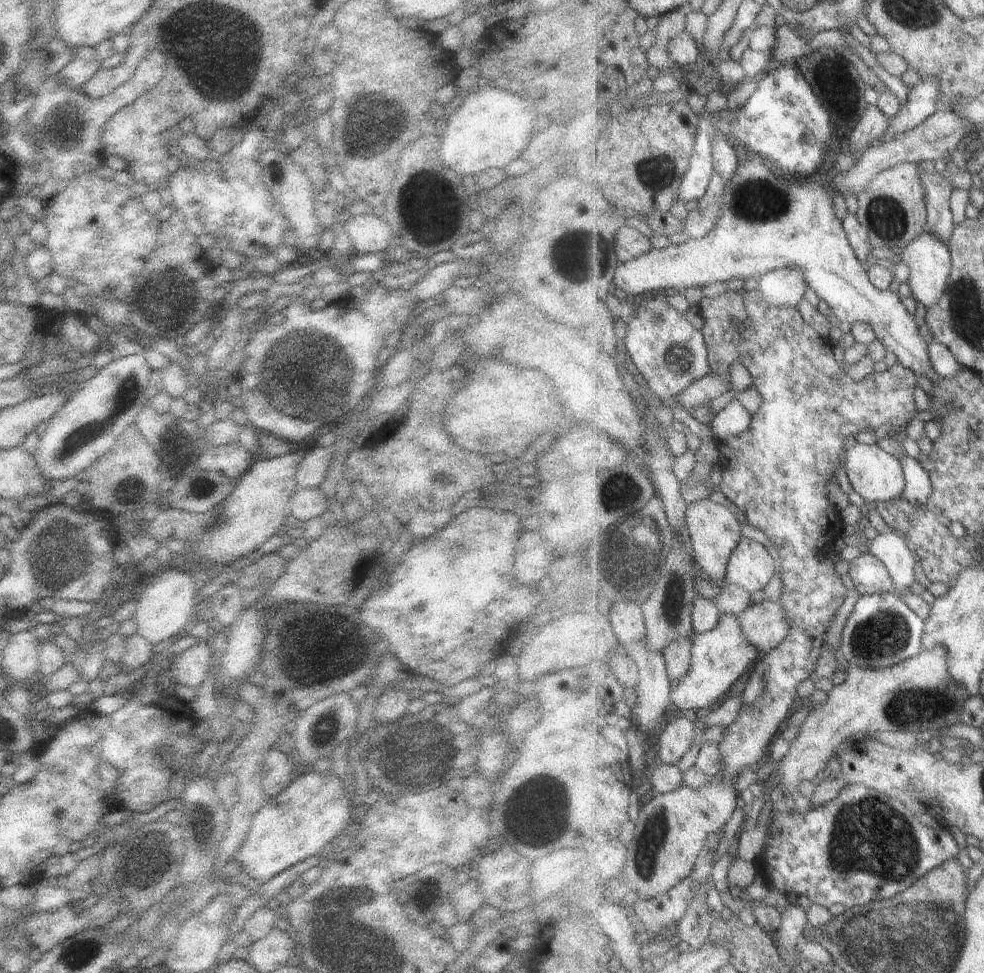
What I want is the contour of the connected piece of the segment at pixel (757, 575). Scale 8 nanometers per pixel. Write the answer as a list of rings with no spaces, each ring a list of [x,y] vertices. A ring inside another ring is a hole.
[[[744,537],[731,556],[726,580],[759,594],[774,580],[777,572],[778,561],[766,545]]]

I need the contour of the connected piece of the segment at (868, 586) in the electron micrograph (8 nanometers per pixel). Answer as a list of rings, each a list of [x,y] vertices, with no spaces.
[[[874,553],[860,555],[850,563],[850,574],[856,590],[862,595],[894,590],[894,578],[888,566]]]

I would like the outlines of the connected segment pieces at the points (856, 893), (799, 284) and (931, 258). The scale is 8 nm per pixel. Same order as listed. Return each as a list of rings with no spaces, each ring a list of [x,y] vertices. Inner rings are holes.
[[[862,783],[848,785],[824,807],[812,807],[807,813],[796,809],[778,813],[776,822],[772,822],[772,836],[763,854],[764,878],[784,894],[794,892],[798,897],[808,896],[813,904],[828,908],[843,904],[851,909],[875,900],[894,898],[900,892],[910,890],[920,878],[944,865],[944,862],[958,858],[962,852],[958,840],[948,829],[926,826],[918,817],[904,802],[882,794],[872,786]]]
[[[784,267],[774,270],[772,274],[761,280],[756,290],[764,302],[771,302],[774,306],[790,308],[790,306],[800,306],[800,302],[802,302],[808,288],[810,288],[810,284],[808,284],[804,272],[800,272],[796,268]]]
[[[926,229],[918,240],[905,246],[900,259],[911,269],[909,284],[913,296],[917,297],[917,300],[925,307],[936,306],[944,298],[944,294],[948,294],[948,288],[952,286],[953,256],[951,247],[940,236],[936,236],[934,232],[928,232]]]

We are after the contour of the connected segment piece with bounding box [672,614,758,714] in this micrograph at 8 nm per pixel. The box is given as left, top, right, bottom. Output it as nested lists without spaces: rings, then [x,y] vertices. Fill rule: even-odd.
[[[738,614],[721,616],[720,624],[704,633],[692,634],[692,670],[680,682],[672,683],[672,706],[693,714],[704,708],[713,708],[718,700],[748,672],[758,658],[758,648],[751,644],[742,630]]]

